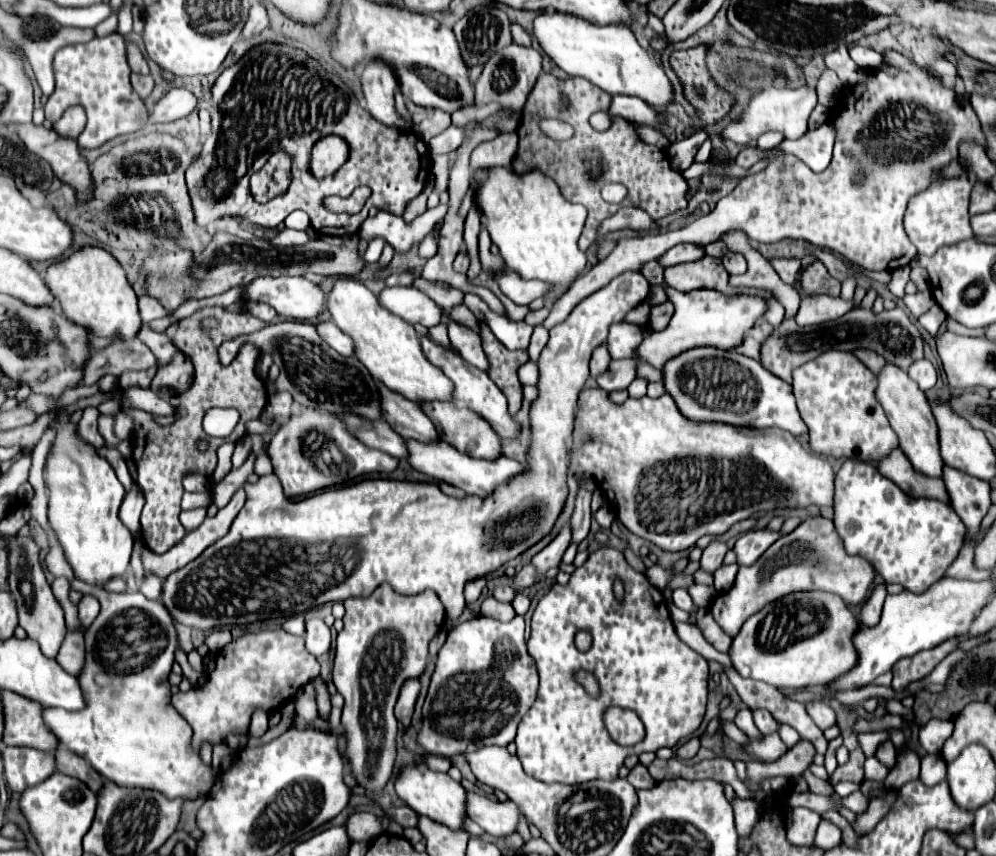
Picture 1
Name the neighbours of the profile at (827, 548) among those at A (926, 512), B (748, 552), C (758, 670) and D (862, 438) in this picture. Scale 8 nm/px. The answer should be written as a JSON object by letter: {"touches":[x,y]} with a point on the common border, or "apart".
{"A":{"touches":[850,553]},"B":{"touches":[763,553]},"C":{"touches":[787,595]},"D":"apart"}

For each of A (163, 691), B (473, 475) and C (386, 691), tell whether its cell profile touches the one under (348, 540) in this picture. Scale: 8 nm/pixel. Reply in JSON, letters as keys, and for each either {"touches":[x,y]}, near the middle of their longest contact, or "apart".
{"A":{"touches":[165,608]},"B":{"touches":[497,488]},"C":{"touches":[394,590]}}

